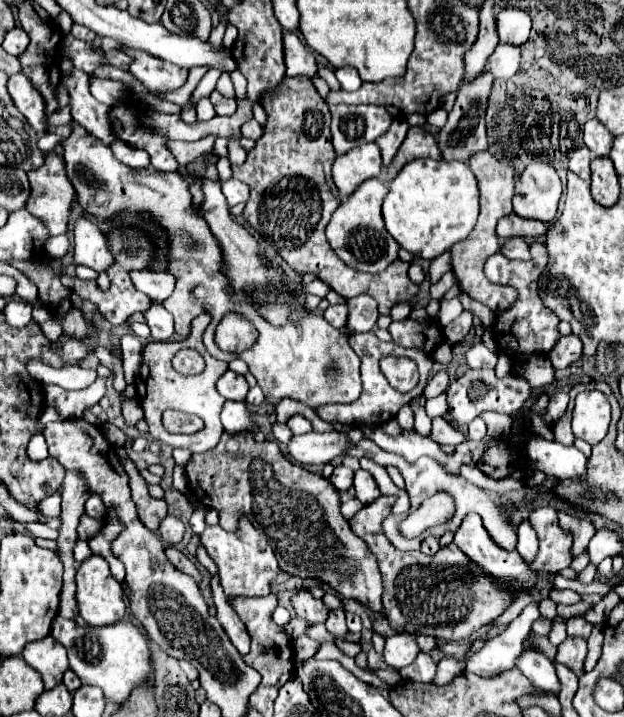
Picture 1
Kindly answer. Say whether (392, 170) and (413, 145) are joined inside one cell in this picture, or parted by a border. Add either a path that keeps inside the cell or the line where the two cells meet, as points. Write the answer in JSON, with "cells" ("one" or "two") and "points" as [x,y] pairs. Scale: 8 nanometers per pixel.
{"cells":"one","points":[[401,157]]}

